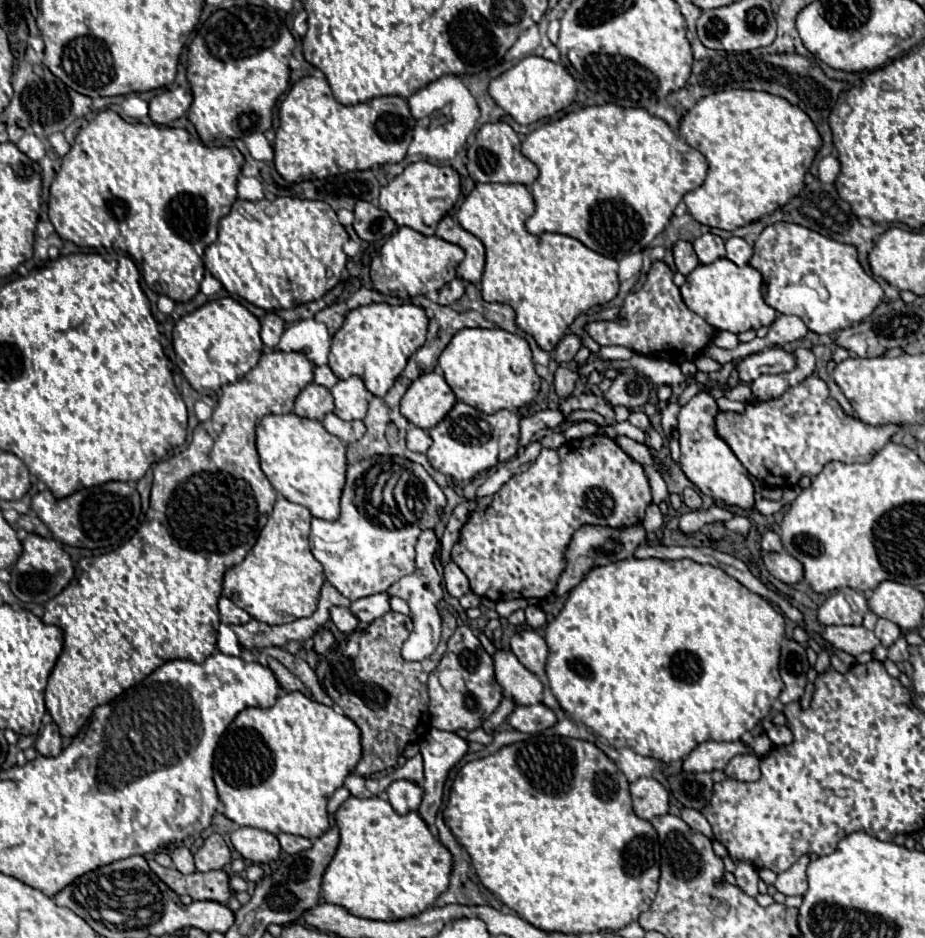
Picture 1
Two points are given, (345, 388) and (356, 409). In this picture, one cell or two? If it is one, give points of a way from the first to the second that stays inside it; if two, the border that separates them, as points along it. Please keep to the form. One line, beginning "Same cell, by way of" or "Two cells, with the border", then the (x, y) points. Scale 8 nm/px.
Same cell, by way of (353, 395)

